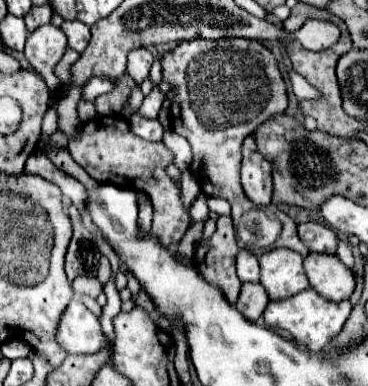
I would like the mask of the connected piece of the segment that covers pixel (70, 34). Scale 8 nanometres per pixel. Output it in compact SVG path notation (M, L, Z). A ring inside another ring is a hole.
M63 21L61 29L67 35L71 49L81 53L87 47L87 43L91 39L91 33L89 33L89 27L85 23L81 23L81 21Z

